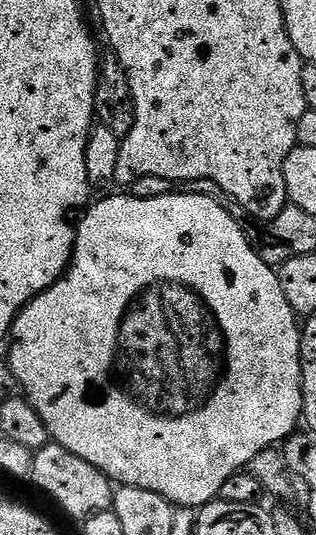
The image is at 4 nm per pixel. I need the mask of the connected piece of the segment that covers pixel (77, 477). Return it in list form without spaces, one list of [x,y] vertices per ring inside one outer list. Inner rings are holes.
[[[49,443],[34,454],[34,471],[32,481],[35,481],[52,500],[70,517],[85,519],[93,513],[105,513],[114,504],[115,486],[110,478],[104,476],[99,469],[92,467],[84,459],[72,455],[62,445]]]

